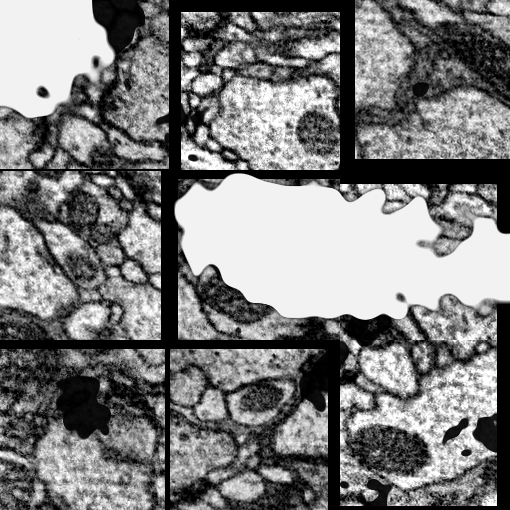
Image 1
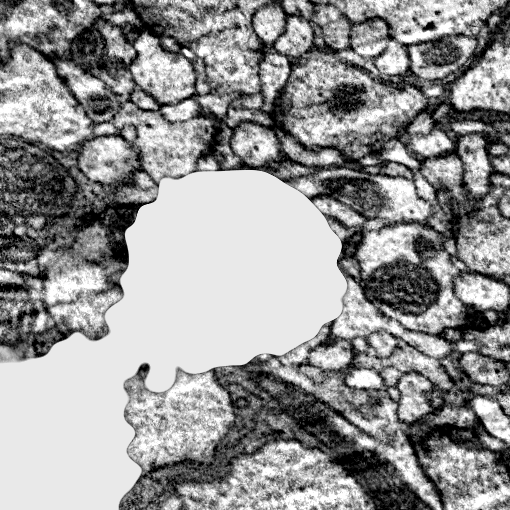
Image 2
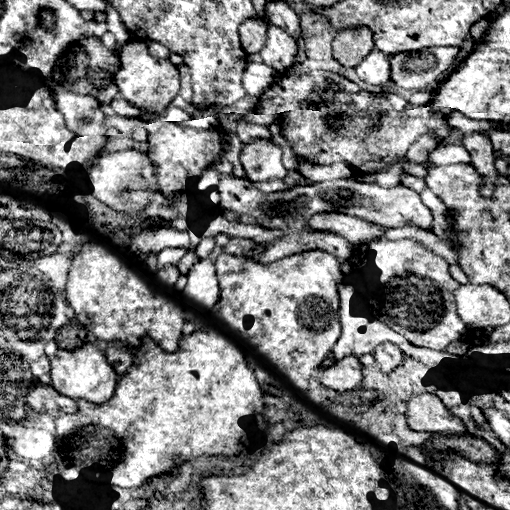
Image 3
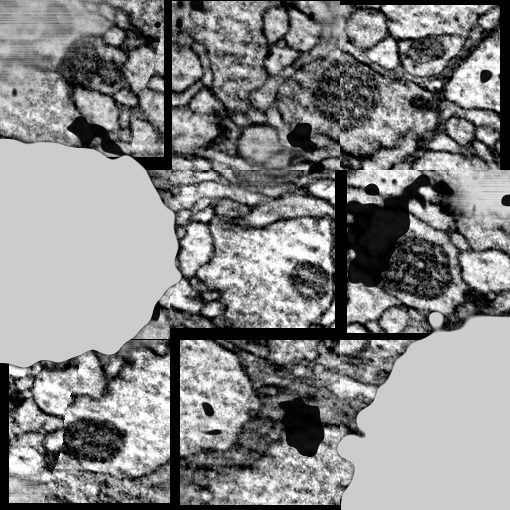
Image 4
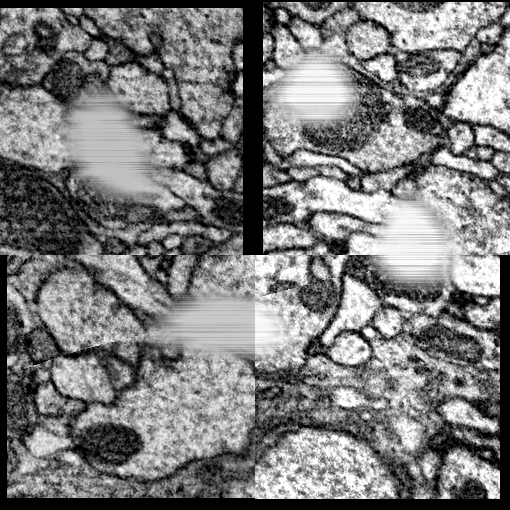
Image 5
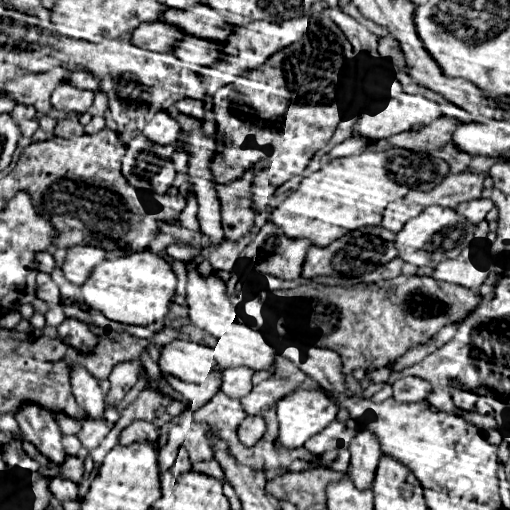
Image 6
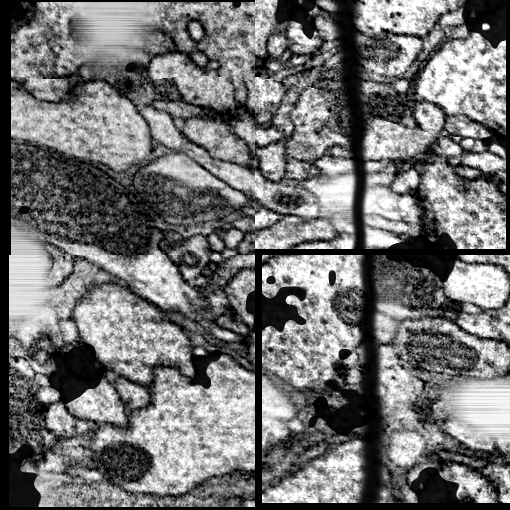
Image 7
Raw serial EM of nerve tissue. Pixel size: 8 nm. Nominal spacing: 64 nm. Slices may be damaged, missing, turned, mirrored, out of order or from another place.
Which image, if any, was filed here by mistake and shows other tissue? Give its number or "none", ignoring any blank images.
6

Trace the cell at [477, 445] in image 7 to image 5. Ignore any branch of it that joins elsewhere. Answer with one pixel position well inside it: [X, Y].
[456, 411]

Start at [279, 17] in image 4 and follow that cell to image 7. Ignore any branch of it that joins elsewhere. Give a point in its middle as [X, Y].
[278, 41]

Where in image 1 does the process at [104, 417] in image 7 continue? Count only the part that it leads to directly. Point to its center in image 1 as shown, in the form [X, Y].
[391, 367]

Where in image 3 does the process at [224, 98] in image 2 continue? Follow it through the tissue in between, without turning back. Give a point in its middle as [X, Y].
[229, 122]

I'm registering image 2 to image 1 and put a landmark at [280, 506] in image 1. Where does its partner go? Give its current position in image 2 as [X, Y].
[462, 158]

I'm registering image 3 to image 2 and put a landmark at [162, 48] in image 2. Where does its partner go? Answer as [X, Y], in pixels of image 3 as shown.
[146, 52]

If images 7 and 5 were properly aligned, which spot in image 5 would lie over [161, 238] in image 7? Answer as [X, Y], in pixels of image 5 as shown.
[99, 244]

